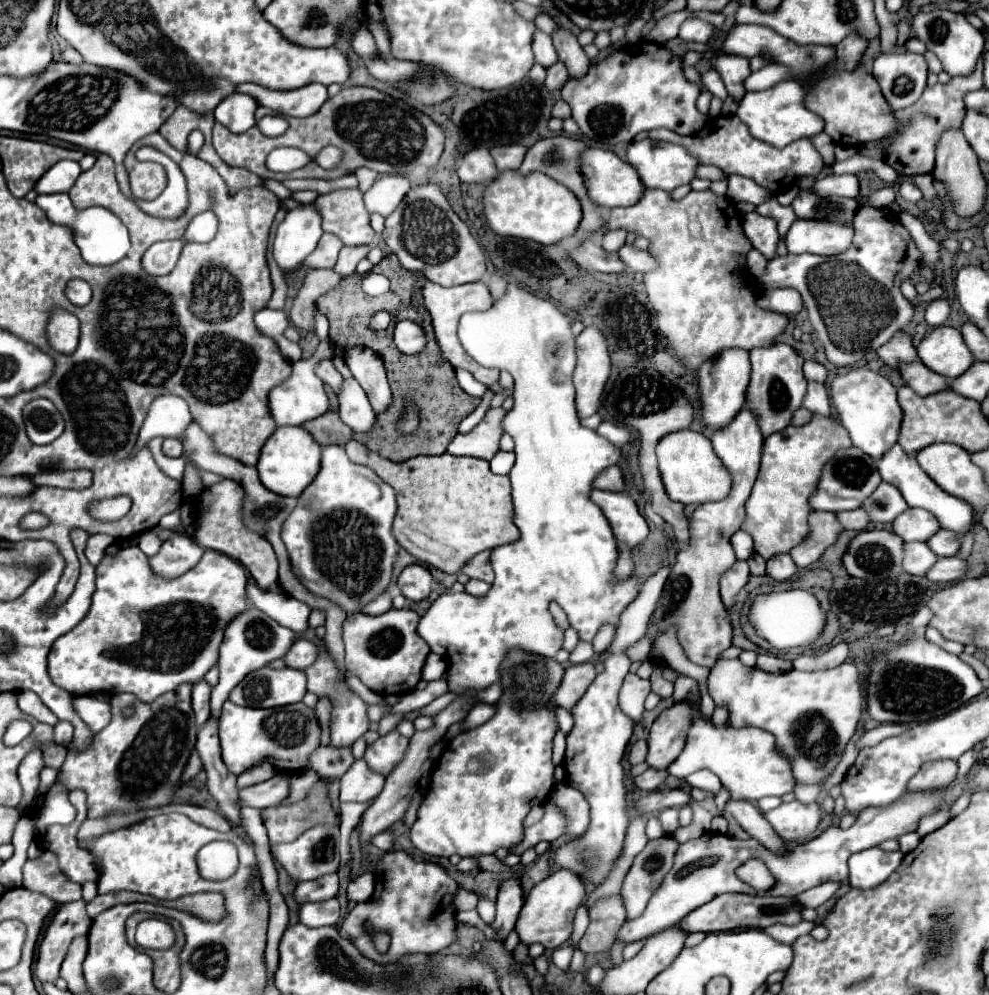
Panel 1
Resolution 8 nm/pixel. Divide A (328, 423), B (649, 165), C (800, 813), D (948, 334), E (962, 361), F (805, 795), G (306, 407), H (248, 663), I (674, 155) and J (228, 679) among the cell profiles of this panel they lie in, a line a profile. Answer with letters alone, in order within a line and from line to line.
A
B I
C
D E
F
G
H J

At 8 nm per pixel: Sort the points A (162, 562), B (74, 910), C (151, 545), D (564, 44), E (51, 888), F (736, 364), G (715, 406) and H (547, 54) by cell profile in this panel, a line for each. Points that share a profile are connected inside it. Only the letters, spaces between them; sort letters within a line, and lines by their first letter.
A
B
C
D
E
F G
H

